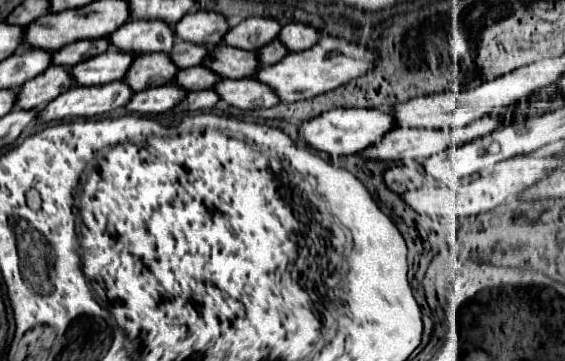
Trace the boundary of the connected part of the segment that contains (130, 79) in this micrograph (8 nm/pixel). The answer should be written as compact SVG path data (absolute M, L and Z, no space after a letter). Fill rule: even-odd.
M169 53L155 55L139 55L131 69L127 71L125 81L135 87L135 91L143 91L149 87L159 87L175 81L179 67L171 61Z

